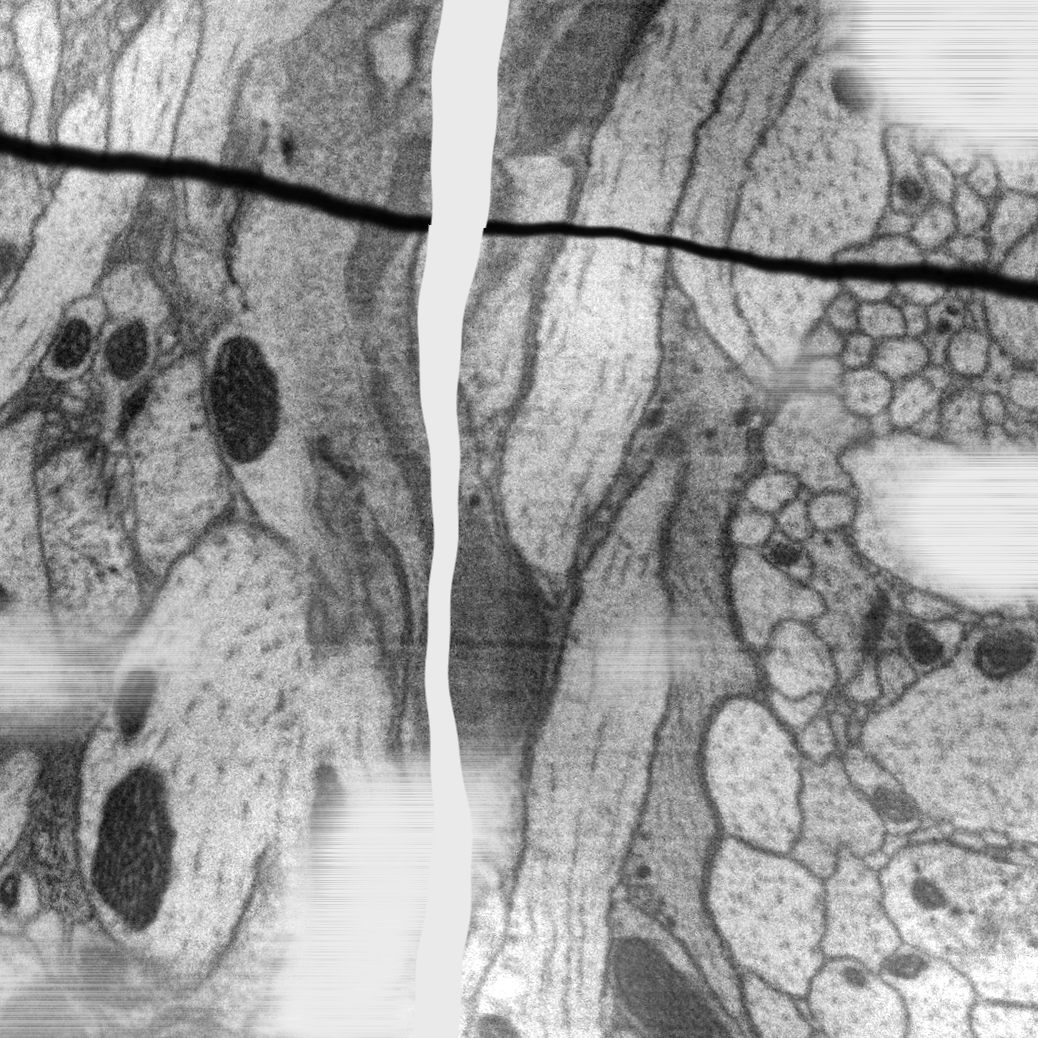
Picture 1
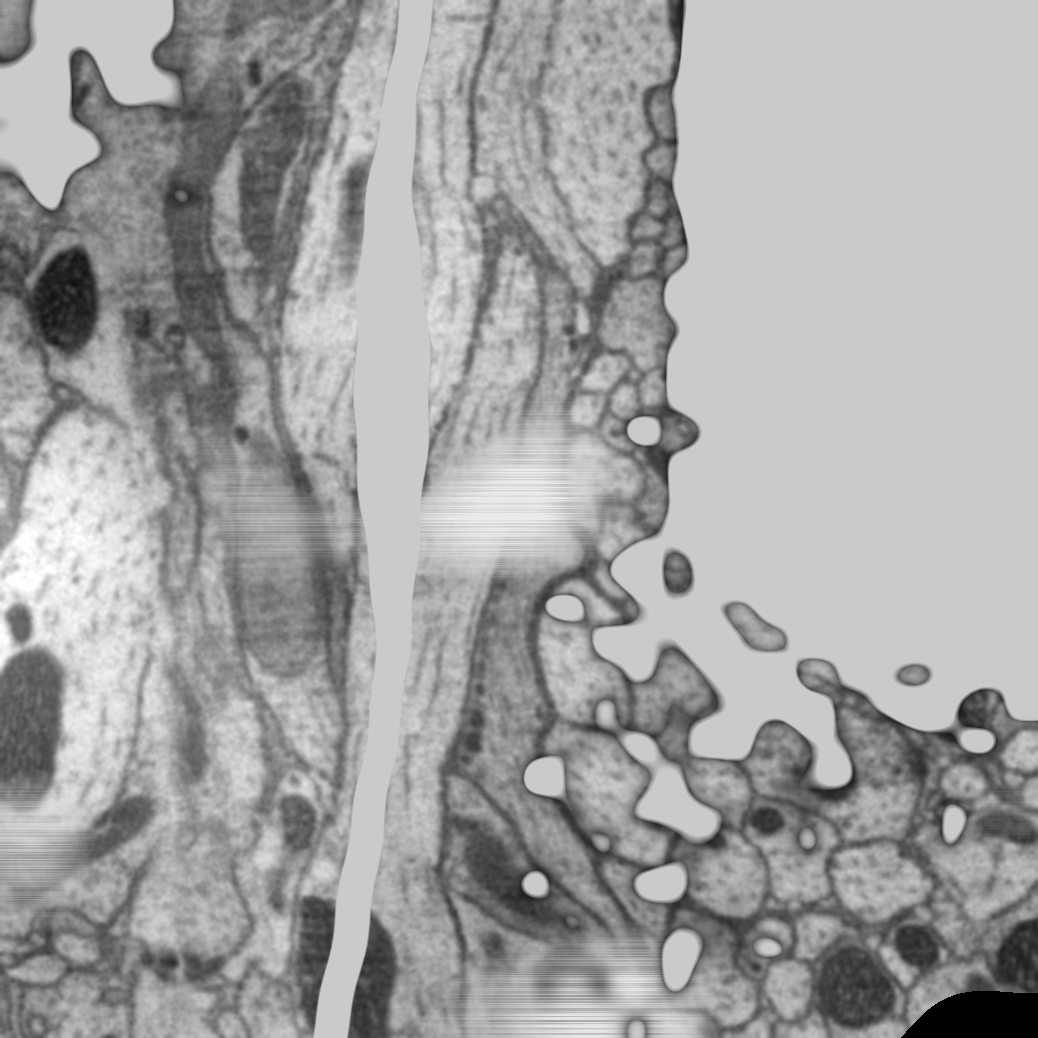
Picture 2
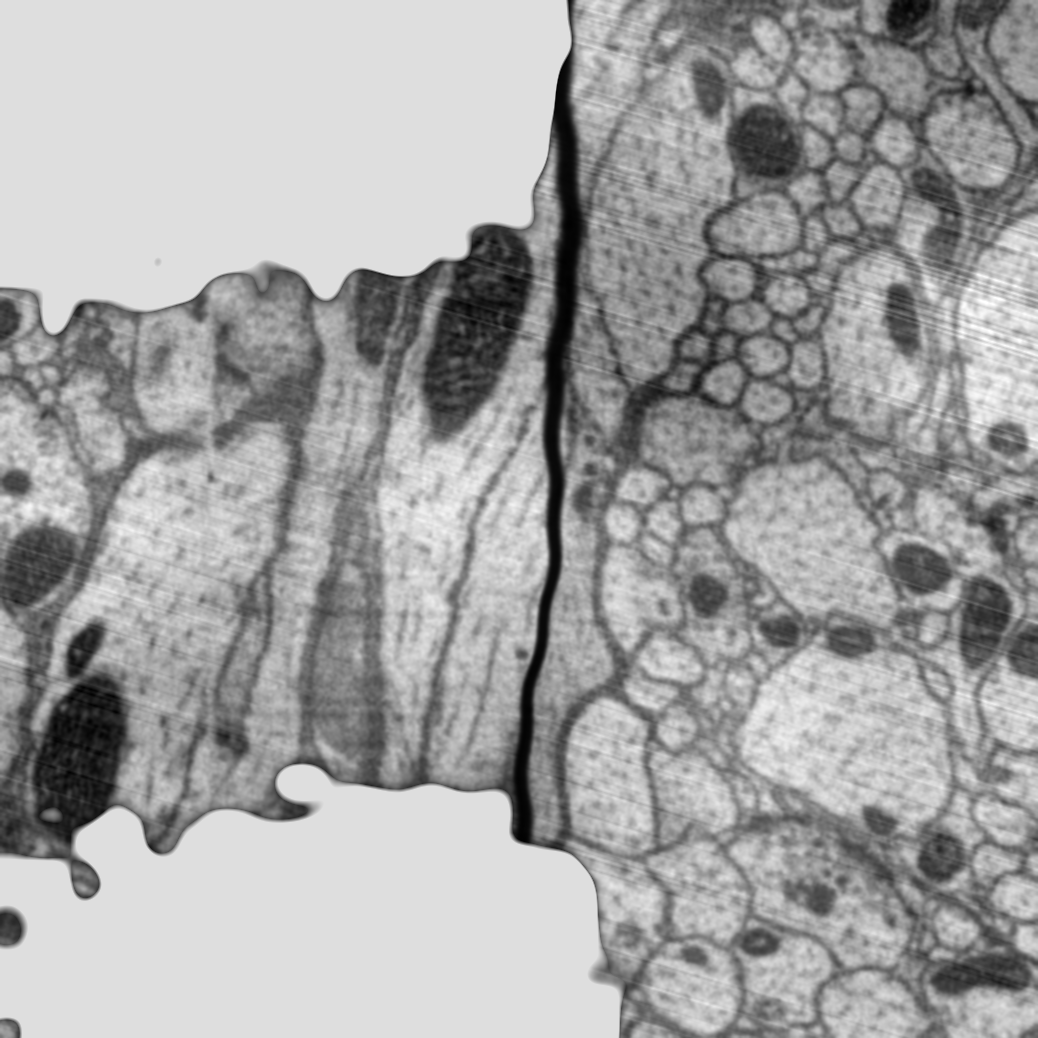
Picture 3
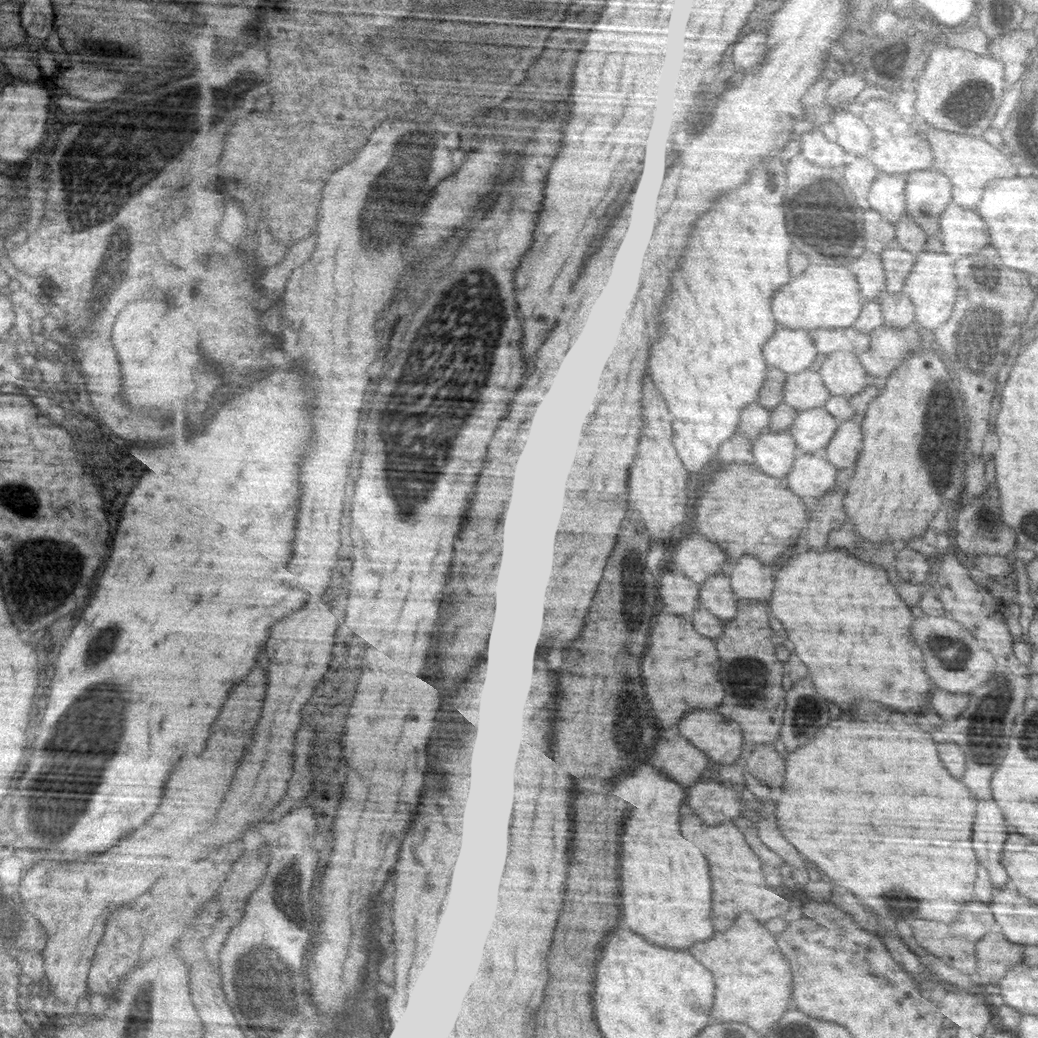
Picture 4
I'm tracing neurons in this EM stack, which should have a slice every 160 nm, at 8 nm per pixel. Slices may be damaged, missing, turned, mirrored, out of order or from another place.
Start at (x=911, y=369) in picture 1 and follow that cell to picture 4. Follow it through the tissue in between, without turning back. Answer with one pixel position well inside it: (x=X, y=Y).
(x=814, y=430)

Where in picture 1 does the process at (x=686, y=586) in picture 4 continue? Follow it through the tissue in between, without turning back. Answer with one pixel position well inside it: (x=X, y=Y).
(x=752, y=530)

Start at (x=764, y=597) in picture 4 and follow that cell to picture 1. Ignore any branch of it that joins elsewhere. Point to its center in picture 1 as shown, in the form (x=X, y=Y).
(x=834, y=512)

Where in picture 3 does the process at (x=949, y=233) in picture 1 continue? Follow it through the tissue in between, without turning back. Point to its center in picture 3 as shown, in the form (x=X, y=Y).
(x=809, y=189)

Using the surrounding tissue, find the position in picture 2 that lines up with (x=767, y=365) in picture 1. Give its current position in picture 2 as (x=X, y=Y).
(x=578, y=246)

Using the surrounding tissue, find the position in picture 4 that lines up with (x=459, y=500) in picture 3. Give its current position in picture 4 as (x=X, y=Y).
(x=424, y=534)

